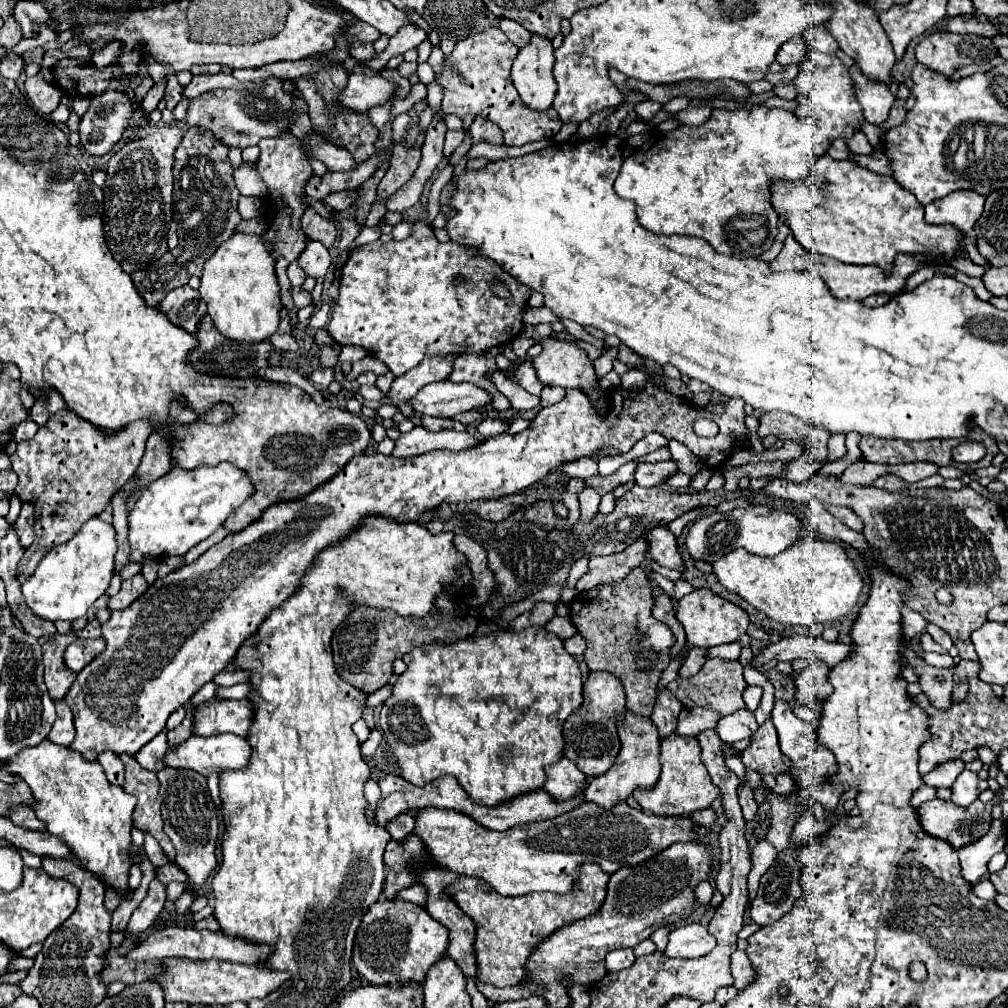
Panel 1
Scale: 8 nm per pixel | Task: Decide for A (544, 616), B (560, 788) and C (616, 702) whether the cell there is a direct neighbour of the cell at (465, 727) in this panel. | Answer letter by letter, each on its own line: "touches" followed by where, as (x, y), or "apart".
A: touches (537, 624)
B: touches (546, 768)
C: touches (567, 717)

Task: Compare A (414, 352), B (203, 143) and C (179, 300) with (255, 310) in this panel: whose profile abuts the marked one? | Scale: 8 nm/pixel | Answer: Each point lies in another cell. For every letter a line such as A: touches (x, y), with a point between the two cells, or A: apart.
A: apart
B: touches (213, 253)
C: touches (202, 301)

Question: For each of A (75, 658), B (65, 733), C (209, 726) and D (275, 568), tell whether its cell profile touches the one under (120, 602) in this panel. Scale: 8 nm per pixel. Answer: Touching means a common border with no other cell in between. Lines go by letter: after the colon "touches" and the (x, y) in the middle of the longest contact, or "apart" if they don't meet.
A: apart
B: apart
C: apart
D: touches (132, 602)

